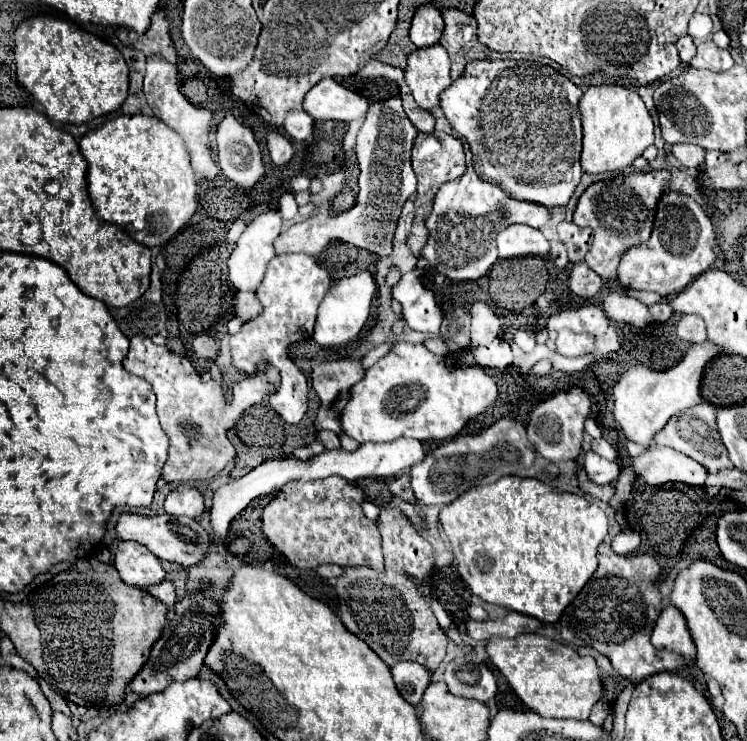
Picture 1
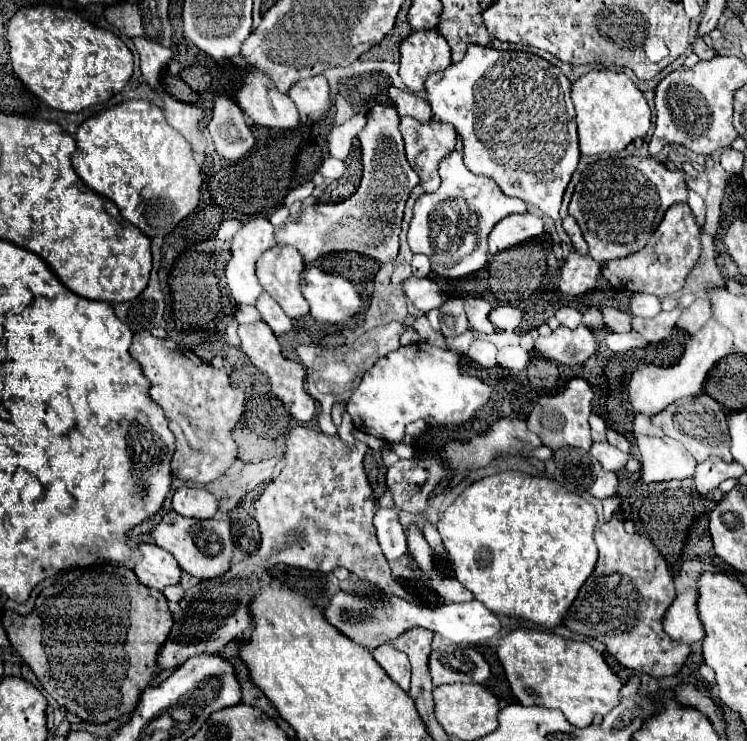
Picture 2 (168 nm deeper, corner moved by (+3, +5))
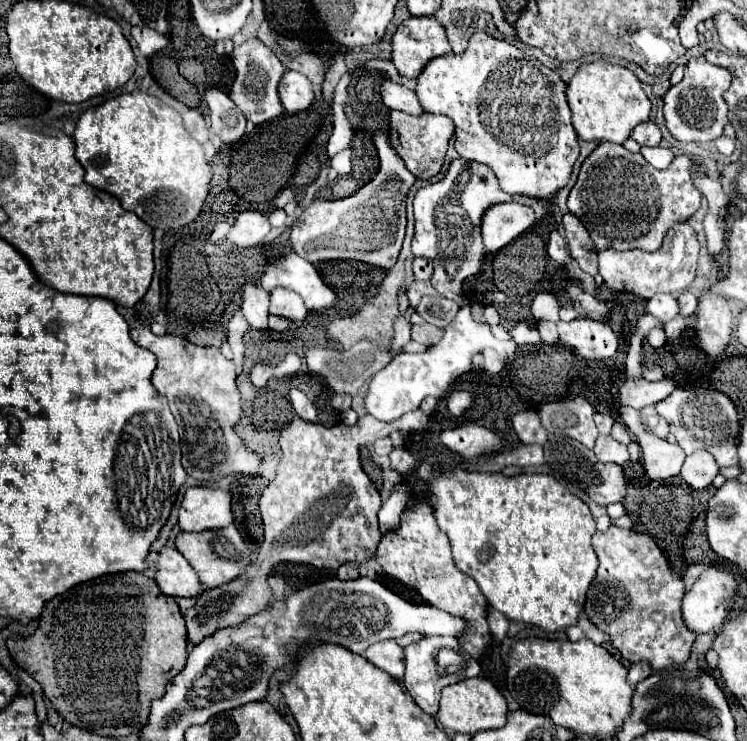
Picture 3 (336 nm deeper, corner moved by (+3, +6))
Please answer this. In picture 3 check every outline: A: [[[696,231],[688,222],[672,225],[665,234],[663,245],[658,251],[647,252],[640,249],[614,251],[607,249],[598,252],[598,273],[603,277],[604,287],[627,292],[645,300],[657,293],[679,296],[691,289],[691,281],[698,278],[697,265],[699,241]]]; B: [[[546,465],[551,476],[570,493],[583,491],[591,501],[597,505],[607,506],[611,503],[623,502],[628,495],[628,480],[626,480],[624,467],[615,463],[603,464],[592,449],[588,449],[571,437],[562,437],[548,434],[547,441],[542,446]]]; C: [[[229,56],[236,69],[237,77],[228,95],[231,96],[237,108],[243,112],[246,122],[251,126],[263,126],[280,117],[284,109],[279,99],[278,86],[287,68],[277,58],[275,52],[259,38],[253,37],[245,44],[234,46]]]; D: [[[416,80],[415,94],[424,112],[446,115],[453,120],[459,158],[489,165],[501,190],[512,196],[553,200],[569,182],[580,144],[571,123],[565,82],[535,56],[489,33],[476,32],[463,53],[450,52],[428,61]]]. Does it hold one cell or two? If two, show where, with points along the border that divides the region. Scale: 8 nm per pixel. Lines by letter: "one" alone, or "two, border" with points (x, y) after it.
A: one
B: one
C: one
D: one

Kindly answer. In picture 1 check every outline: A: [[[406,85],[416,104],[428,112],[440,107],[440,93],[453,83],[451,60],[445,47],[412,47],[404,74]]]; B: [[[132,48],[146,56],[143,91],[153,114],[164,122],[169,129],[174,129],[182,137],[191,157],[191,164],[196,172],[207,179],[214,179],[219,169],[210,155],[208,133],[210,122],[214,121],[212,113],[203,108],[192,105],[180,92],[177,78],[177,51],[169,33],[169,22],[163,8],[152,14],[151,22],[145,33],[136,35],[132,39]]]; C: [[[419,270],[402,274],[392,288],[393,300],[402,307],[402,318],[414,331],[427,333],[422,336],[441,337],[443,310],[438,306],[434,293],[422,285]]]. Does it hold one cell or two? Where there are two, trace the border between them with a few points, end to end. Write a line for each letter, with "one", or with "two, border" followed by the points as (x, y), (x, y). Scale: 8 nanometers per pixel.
A: one
B: two, border (147, 58), (151, 54), (160, 54), (176, 64)
C: one

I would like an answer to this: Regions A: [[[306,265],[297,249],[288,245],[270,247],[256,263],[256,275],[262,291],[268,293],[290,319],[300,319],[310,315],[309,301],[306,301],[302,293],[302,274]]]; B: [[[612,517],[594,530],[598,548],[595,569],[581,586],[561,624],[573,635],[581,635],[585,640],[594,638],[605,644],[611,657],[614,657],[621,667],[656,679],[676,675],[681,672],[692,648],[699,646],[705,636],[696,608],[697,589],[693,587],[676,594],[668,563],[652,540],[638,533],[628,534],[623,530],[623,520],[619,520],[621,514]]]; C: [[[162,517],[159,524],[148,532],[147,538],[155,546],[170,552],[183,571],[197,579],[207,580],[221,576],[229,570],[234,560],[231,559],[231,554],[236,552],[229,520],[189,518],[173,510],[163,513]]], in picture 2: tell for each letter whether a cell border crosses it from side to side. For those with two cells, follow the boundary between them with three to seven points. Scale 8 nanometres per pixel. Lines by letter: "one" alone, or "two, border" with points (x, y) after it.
A: one
B: two, border (676, 594), (664, 612), (661, 627), (673, 639), (682, 641), (692, 647)
C: one

